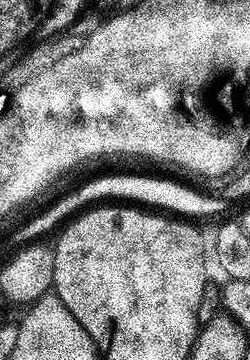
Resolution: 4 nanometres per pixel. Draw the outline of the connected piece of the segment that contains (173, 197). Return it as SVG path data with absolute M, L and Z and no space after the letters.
M111 174L91 180L79 187L75 192L67 193L62 200L55 201L46 212L39 213L37 217L33 216L32 218L26 219L25 222L29 226L29 232L37 232L41 237L44 237L46 235L45 224L52 224L55 229L58 226L55 225L53 220L61 224L57 216L60 216L63 222L68 221L70 217L80 213L85 207L106 201L103 200L105 198L121 198L123 200L120 201L123 202L132 202L183 218L193 218L189 216L215 216L221 213L226 208L226 203L228 203L224 197L218 197L201 194L189 186L165 178L139 176L137 174Z

